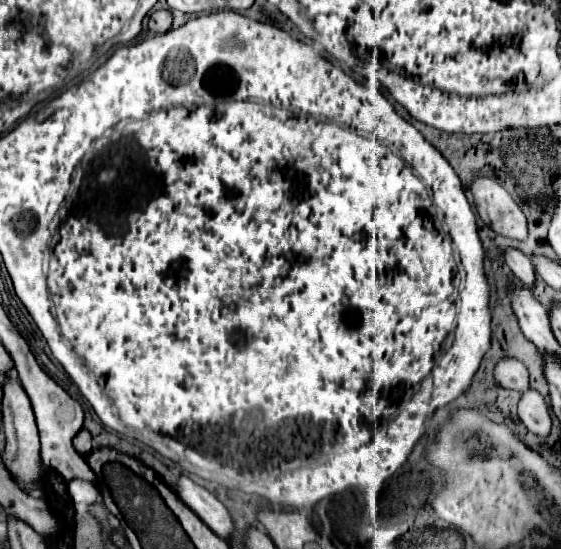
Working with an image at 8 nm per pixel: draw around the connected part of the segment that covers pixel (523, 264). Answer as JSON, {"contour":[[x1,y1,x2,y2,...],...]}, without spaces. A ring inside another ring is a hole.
{"contour":[[505,248,503,250,503,260,505,264,513,270,513,274,525,284,525,286,533,286,535,282,535,270,531,266,531,260,517,248]]}

